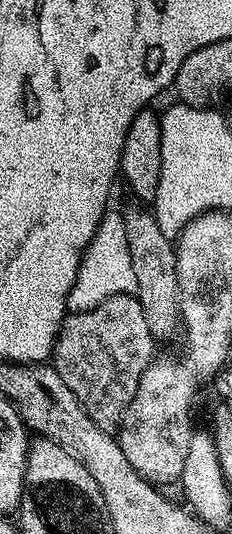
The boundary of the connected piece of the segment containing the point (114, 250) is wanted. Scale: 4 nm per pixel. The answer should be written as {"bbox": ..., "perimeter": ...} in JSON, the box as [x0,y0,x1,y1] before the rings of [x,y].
{"bbox":[66,213,138,314],"perimeter":[[[105,213],[99,228],[96,229],[96,235],[92,237],[92,243],[88,245],[84,258],[80,261],[76,283],[72,286],[72,291],[68,293],[66,303],[68,314],[90,312],[90,308],[98,308],[98,304],[102,304],[102,300],[106,300],[110,296],[135,295],[136,293],[138,280],[134,276],[134,264],[130,260],[124,219],[119,213],[112,213]]]}

